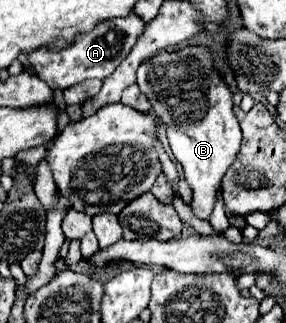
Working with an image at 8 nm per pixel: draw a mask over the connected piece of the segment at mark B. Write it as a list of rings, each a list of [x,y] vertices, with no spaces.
[[[187,46],[177,52],[161,52],[141,62],[137,86],[149,98],[153,114],[165,126],[171,152],[183,166],[183,174],[193,188],[191,208],[197,218],[207,220],[221,178],[233,164],[241,144],[241,128],[233,114],[233,92],[223,76],[213,68],[209,46]]]

